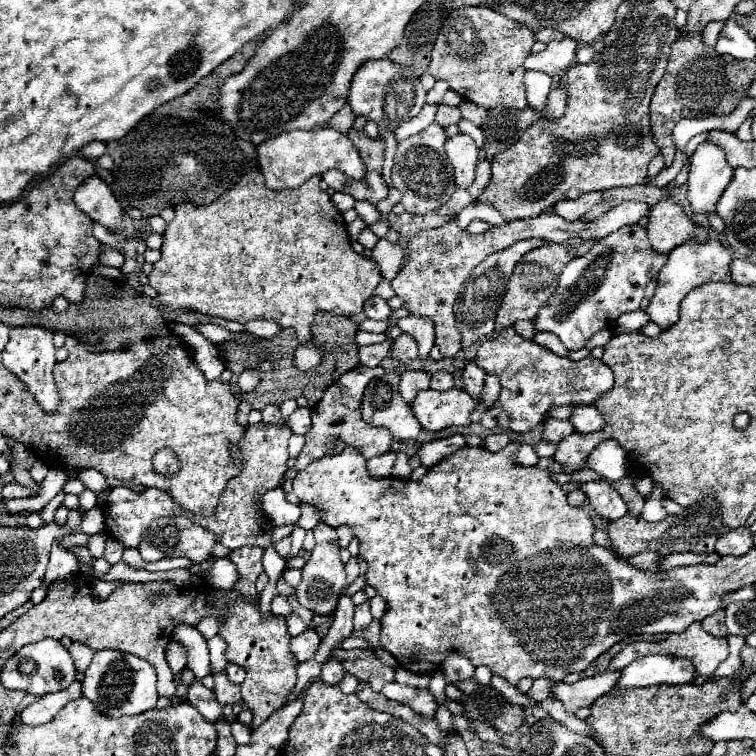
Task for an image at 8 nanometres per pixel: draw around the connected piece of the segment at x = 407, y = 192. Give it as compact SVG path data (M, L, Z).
M437 122L429 124L419 134L399 142L395 152L395 166L393 166L393 186L403 194L401 204L405 206L405 212L409 214L425 214L425 210L437 210L441 208L441 198L447 194L453 194L455 180L453 180L453 166L445 154L445 128Z

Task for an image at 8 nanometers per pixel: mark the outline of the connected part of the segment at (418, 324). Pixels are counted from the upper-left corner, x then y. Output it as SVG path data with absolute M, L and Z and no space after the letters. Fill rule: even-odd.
M401 318L397 326L415 338L417 348L419 348L419 360L429 358L429 352L435 344L435 330L431 330L431 322L423 322L423 318Z

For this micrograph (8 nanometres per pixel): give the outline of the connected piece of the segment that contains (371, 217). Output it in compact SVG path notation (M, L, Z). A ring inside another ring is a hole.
M359 200L359 202L355 202L355 212L359 214L359 218L365 222L365 224L373 224L373 222L377 222L379 220L379 212L377 212L377 208L371 204L371 202L367 202L367 200Z

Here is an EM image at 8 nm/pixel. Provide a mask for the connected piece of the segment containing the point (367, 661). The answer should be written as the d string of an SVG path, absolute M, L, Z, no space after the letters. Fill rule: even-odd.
M331 650L331 658L341 660L347 674L355 676L359 682L367 682L375 692L383 688L385 682L391 682L395 676L395 670L385 666L373 650Z

